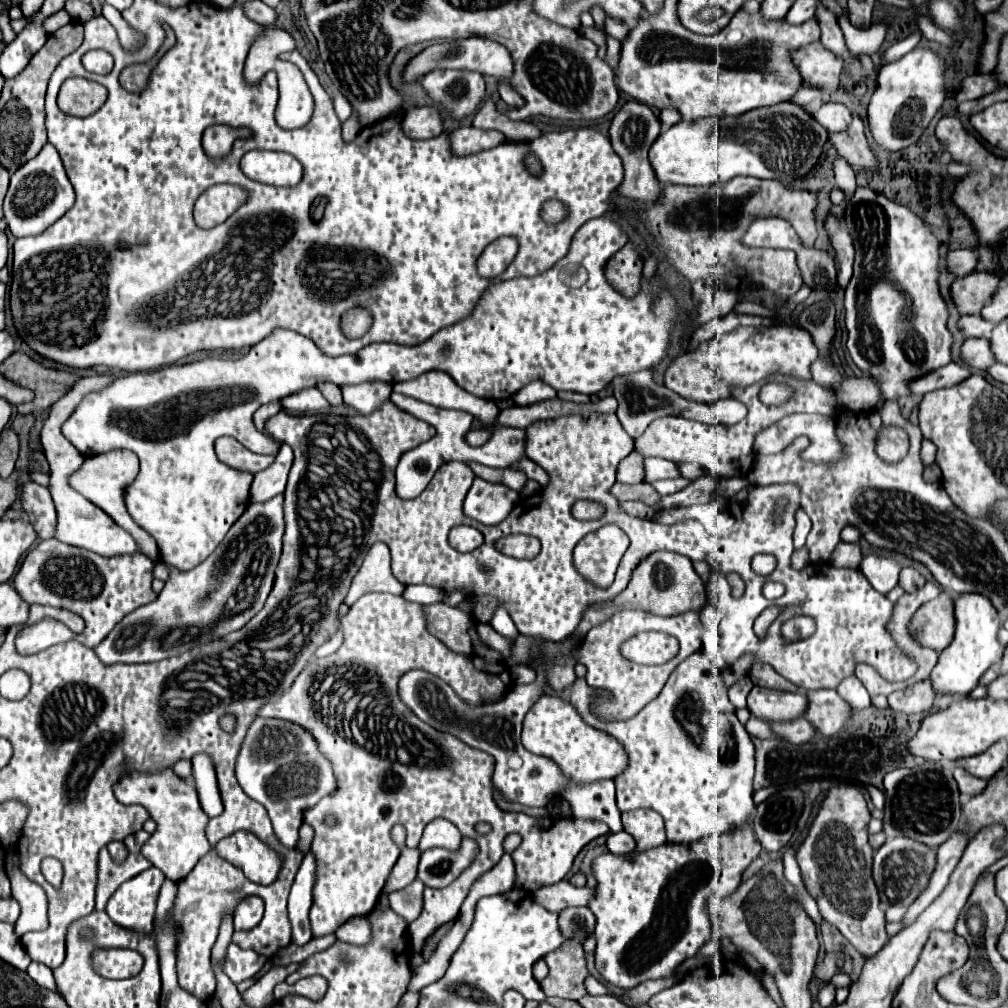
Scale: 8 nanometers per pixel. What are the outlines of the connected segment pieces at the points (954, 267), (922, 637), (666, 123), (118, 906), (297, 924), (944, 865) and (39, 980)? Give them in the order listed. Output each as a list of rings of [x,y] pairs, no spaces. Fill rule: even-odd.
[[[954,250],[954,252],[946,254],[946,268],[952,274],[956,274],[958,278],[972,272],[976,268],[976,264],[978,264],[978,258],[972,250]]]
[[[942,592],[936,600],[922,604],[912,616],[910,632],[920,646],[928,646],[936,652],[942,652],[954,636],[954,608],[952,598]]]
[[[668,106],[668,108],[662,108],[662,110],[660,110],[660,120],[662,120],[662,130],[668,130],[668,128],[674,126],[676,122],[680,122],[682,116],[680,116],[680,112],[678,112],[676,108]]]
[[[148,868],[136,878],[124,882],[108,900],[106,914],[122,928],[136,932],[152,932],[156,896],[166,876],[158,868]]]
[[[308,852],[298,868],[294,886],[291,887],[288,897],[288,920],[292,926],[292,942],[304,946],[312,940],[308,910],[312,906],[312,886],[314,886],[314,872],[316,860],[312,852]]]
[[[960,830],[954,832],[954,836],[950,836],[940,848],[938,848],[938,864],[936,864],[936,870],[930,878],[930,884],[928,888],[916,898],[916,902],[908,908],[908,912],[904,914],[902,918],[902,926],[906,928],[908,924],[912,924],[920,912],[944,890],[944,886],[948,884],[948,878],[952,874],[952,870],[956,868],[958,860],[962,858],[962,852],[966,850],[966,844],[964,844],[964,836],[960,836]]]
[[[30,962],[30,966],[28,966],[28,970],[26,970],[26,972],[28,972],[28,976],[30,976],[36,984],[40,984],[42,988],[56,992],[56,982],[54,982],[52,970],[50,970],[48,966],[38,964],[38,962]]]

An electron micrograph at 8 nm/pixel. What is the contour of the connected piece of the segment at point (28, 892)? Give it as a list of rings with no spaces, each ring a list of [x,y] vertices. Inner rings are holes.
[[[16,852],[6,856],[6,872],[12,882],[12,894],[18,900],[22,914],[14,924],[16,936],[22,936],[30,930],[48,928],[46,918],[46,892],[32,880],[28,880],[20,870],[20,858]]]

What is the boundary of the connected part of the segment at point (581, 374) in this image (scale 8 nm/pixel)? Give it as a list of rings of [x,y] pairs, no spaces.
[[[594,218],[594,220],[588,220],[574,236],[572,244],[570,244],[570,252],[558,260],[548,272],[542,272],[540,276],[534,276],[534,278],[512,278],[512,280],[504,280],[504,282],[496,282],[496,284],[490,284],[488,290],[484,290],[484,294],[480,296],[480,300],[476,302],[474,310],[470,312],[468,318],[448,326],[448,328],[442,328],[440,334],[432,334],[428,340],[424,340],[422,344],[416,344],[416,346],[402,346],[402,344],[392,344],[392,342],[376,342],[376,344],[370,344],[370,346],[364,346],[360,352],[356,354],[346,354],[346,356],[338,356],[338,358],[330,358],[326,354],[320,352],[320,348],[308,340],[306,336],[300,336],[292,330],[286,330],[286,328],[276,328],[276,332],[272,332],[268,338],[260,340],[256,346],[250,348],[250,352],[240,358],[240,360],[222,360],[222,358],[206,358],[206,360],[198,360],[198,362],[190,362],[190,364],[184,364],[184,366],[164,366],[164,368],[158,368],[158,370],[152,370],[152,372],[136,372],[136,374],[126,374],[122,378],[116,378],[108,388],[102,388],[100,392],[92,392],[90,396],[84,396],[84,400],[76,406],[76,410],[72,412],[72,416],[62,424],[62,434],[76,446],[76,450],[82,454],[82,456],[96,456],[96,454],[104,454],[104,452],[110,452],[114,448],[128,448],[132,452],[138,454],[140,458],[140,472],[136,476],[136,480],[128,486],[126,494],[124,494],[124,504],[126,504],[126,510],[128,514],[134,518],[134,522],[144,528],[156,542],[158,542],[158,550],[160,550],[160,558],[162,562],[166,562],[168,566],[174,566],[178,570],[190,570],[194,568],[196,564],[200,564],[204,558],[208,558],[216,546],[224,540],[226,532],[230,530],[230,526],[244,514],[244,510],[248,508],[248,490],[250,490],[250,484],[252,484],[252,474],[250,472],[238,472],[234,468],[228,468],[226,464],[222,462],[216,462],[216,454],[214,454],[214,440],[220,438],[220,436],[232,436],[236,438],[242,446],[246,446],[250,452],[256,452],[256,454],[270,454],[270,456],[276,456],[278,450],[280,450],[280,442],[274,440],[274,438],[268,438],[264,436],[262,432],[256,430],[254,422],[252,422],[252,414],[260,408],[260,404],[268,404],[272,400],[282,400],[284,396],[288,394],[294,394],[294,392],[300,392],[304,388],[314,388],[318,382],[332,382],[332,384],[338,384],[338,386],[344,386],[344,384],[358,384],[358,382],[368,382],[368,380],[384,380],[384,382],[406,382],[406,380],[412,380],[428,370],[442,370],[446,372],[448,376],[452,376],[456,380],[456,384],[460,388],[464,388],[466,392],[474,394],[474,396],[480,396],[480,398],[488,398],[488,400],[502,400],[502,398],[510,398],[514,396],[520,388],[524,388],[528,382],[534,382],[534,380],[542,380],[546,384],[550,384],[554,390],[572,390],[572,392],[580,392],[580,394],[596,394],[600,390],[604,390],[616,376],[624,376],[628,372],[638,372],[638,370],[644,370],[644,368],[652,368],[654,364],[658,364],[664,356],[666,356],[666,348],[668,348],[668,340],[670,340],[670,330],[672,330],[672,322],[676,320],[676,300],[672,294],[668,294],[664,290],[664,284],[658,282],[658,280],[642,280],[642,288],[640,292],[634,296],[634,298],[624,298],[622,294],[618,294],[604,278],[604,264],[608,262],[610,256],[614,256],[622,246],[626,244],[626,234],[608,218]]]

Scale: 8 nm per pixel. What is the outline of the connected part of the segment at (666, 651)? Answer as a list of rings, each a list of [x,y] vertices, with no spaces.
[[[642,632],[624,642],[622,654],[638,664],[664,664],[678,654],[678,640],[662,632]]]

